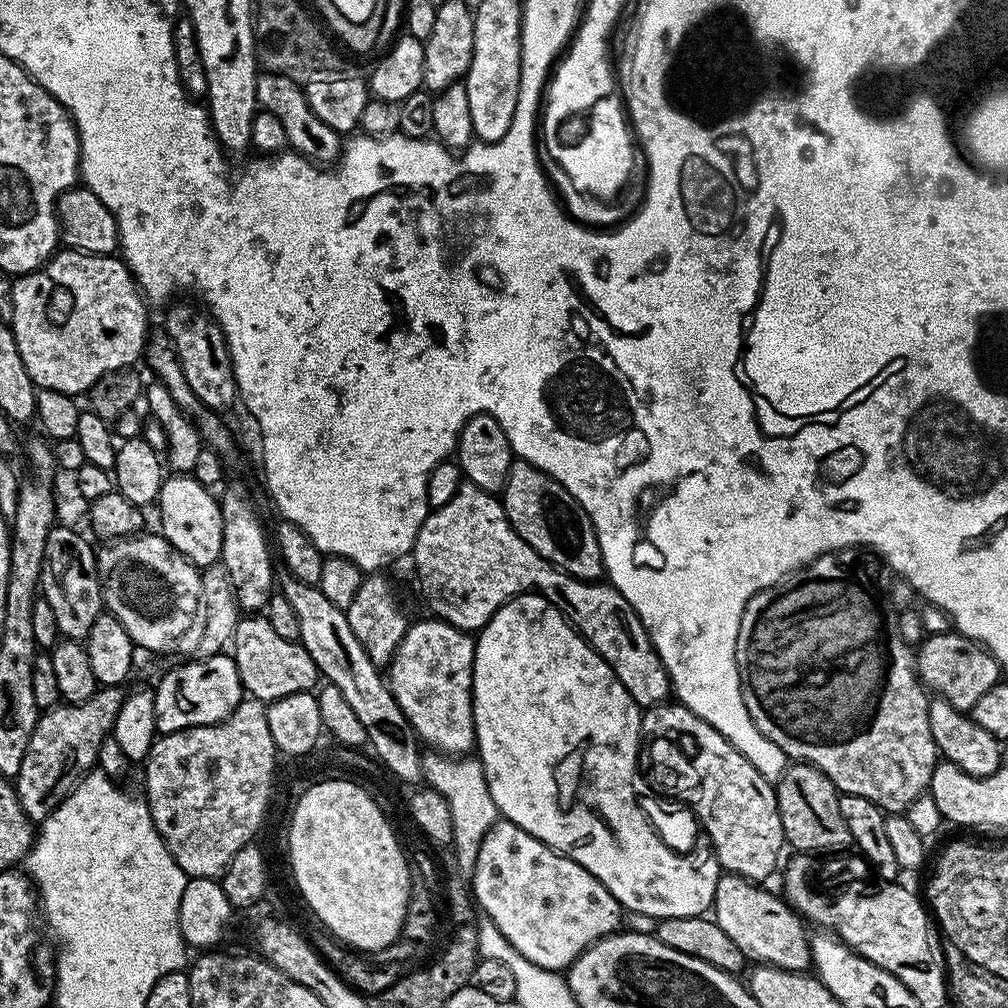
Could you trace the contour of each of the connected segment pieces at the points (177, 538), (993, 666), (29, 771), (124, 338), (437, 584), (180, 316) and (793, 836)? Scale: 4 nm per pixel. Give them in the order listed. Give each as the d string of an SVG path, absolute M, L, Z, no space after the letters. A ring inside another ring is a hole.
M172 474L160 487L158 509L160 528L165 540L174 546L190 563L203 570L217 563L222 550L222 514L220 500L190 474Z
M955 630L929 635L919 645L916 657L916 674L929 693L942 698L954 710L971 713L974 702L995 684L1001 683L1002 673L996 659L981 644L960 635Z
M110 684L97 687L95 694L81 704L61 702L55 708L41 711L34 734L30 734L22 766L14 777L16 797L29 820L46 819L76 789L80 779L97 767L100 747L105 736L111 733L125 695L121 685Z
M60 250L53 254L40 268L35 268L33 272L25 272L23 276L15 277L12 282L12 289L14 290L14 314L10 321L10 327L16 339L18 354L22 354L22 362L37 389L49 388L50 390L64 392L67 396L79 397L81 394L87 394L103 375L109 375L112 371L118 371L120 368L132 368L136 364L134 363L135 360L139 356L141 359L145 355L146 341L150 336L148 312L144 309L146 300L132 276L132 271L129 270L128 265L119 255L91 256L89 252Z
M464 482L461 483L460 489L454 494L454 498L450 498L450 502L446 502L446 506L441 508L433 508L428 513L428 517L424 519L423 526L418 530L416 535L416 546L410 553L411 559L416 559L416 576L420 579L420 592L424 595L424 600L428 603L428 608L433 617L437 620L444 620L450 626L460 628L463 632L469 634L475 633L481 628L485 628L490 622L490 618L500 607L512 599L513 596L528 594L535 590L539 595L545 598L555 606L558 611L566 617L569 624L587 640L588 645L593 648L603 660L608 663L610 670L614 670L614 674L618 678L618 682L622 682L622 686L626 686L626 690L630 694L630 698L634 698L634 702L640 705L641 709L647 710L657 704L663 704L669 699L672 692L672 681L668 678L668 671L664 668L664 663L661 662L660 656L656 652L656 647L653 646L652 640L648 637L648 632L644 629L644 624L640 621L640 616L630 606L630 602L626 602L624 595L616 588L613 588L611 583L597 582L594 580L579 580L568 573L563 572L560 568L555 568L549 560L542 558L534 549L525 542L520 535L510 526L510 522L504 513L504 505L493 493L482 490L478 486Z
M195 303L175 304L171 305L173 308L169 310L163 327L172 342L172 349L176 351L182 374L186 374L186 382L190 385L190 390L194 390L198 402L206 405L211 412L228 414L228 411L238 404L240 391L236 385L236 375L226 338L216 321L203 307Z
M807 762L789 763L780 779L775 781L774 787L784 839L789 849L836 854L852 844L852 835L846 826L846 818L842 818L842 809L838 807L841 793L837 792L834 782L830 782L830 778L821 768Z

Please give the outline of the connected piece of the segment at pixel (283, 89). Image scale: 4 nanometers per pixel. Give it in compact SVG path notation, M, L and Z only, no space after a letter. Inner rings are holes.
M261 71L256 77L256 102L263 111L274 114L278 122L286 129L288 148L297 156L304 156L317 166L332 166L340 158L342 151L341 133L330 130L314 110L310 110L310 102L306 102L303 87L296 81L278 76L274 72Z

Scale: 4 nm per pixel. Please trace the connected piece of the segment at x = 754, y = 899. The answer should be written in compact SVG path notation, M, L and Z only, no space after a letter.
M724 874L714 890L711 911L716 924L726 930L726 938L730 938L749 961L756 960L752 962L757 965L770 964L787 972L807 973L812 968L810 932L804 929L805 921L796 909L777 893L776 896L759 883Z

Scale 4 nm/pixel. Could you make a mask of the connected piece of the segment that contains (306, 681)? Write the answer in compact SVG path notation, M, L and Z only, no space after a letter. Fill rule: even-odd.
M248 614L238 621L230 641L230 655L238 666L245 693L253 700L271 702L286 698L286 694L310 692L317 687L314 658L306 654L299 642L281 638L262 614Z

